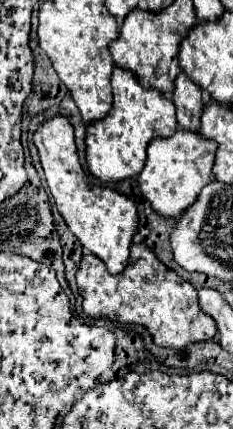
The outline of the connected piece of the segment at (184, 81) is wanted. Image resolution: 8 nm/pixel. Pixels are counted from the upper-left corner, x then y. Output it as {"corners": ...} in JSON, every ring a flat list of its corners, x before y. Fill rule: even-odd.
{"corners":[[179,73,179,77,175,79,173,103,177,107,177,121,181,129,187,129,187,131,199,129,199,117,203,111,201,93,203,91,199,85,195,85,185,73]]}

